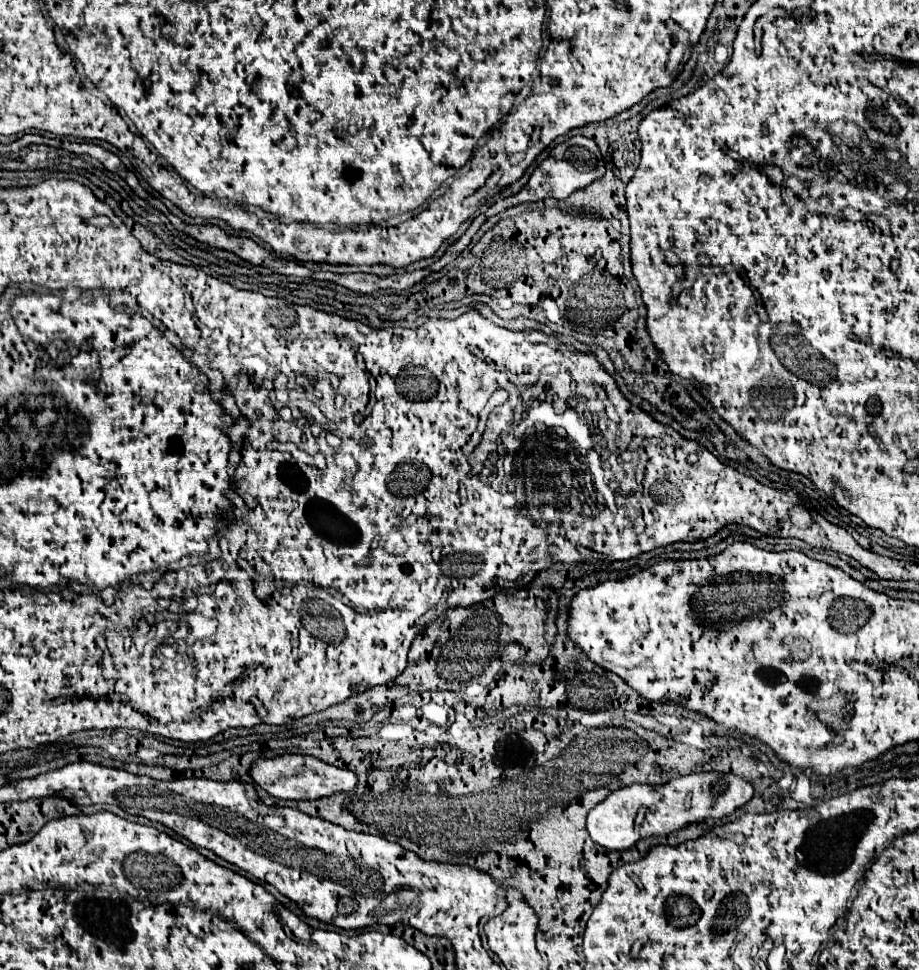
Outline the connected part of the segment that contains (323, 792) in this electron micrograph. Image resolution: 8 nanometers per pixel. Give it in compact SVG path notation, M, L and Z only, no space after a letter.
M279 756L269 760L257 760L251 768L251 778L275 798L283 800L317 800L339 792L353 792L357 788L357 774L347 768L331 766L311 756Z

